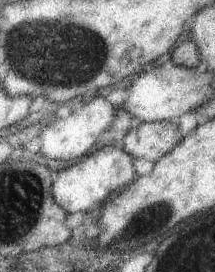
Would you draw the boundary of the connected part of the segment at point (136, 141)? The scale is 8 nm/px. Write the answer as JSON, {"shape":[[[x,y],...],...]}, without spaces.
{"shape":[[[141,122],[127,130],[121,149],[132,158],[143,158],[154,162],[173,149],[181,139],[176,122]]]}

